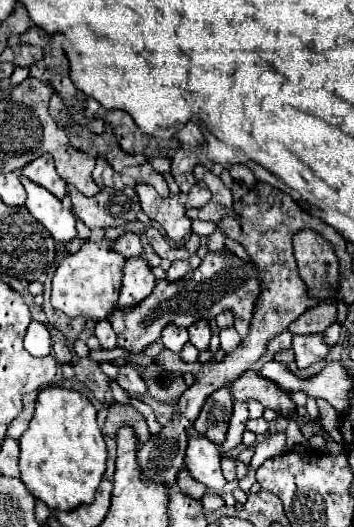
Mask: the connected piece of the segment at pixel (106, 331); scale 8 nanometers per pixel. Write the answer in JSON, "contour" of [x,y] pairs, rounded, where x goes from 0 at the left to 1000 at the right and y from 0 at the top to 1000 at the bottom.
{"contour":[[[305,605],[277,609],[266,632],[271,632],[271,639],[282,643],[282,655],[288,655],[294,662],[322,662],[322,658],[328,658],[328,632],[322,632],[322,624],[316,624],[316,617],[311,617]]]}

